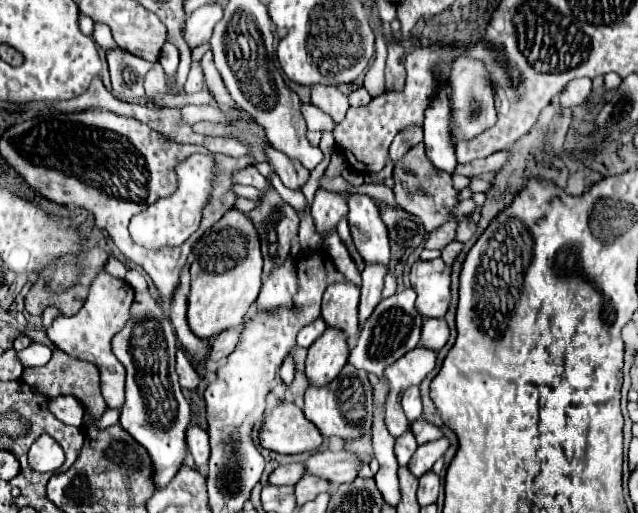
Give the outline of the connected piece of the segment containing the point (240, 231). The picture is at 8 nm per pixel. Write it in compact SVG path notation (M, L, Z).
M228 210L196 244L196 260L190 266L188 326L198 338L212 338L228 328L244 324L244 316L258 298L262 286L262 254L254 224L238 210Z

